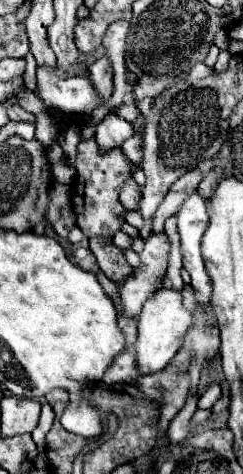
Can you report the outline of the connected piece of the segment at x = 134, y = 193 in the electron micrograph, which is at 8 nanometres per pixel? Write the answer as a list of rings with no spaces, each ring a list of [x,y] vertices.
[[[129,178],[125,182],[123,194],[121,194],[121,202],[123,202],[125,210],[137,210],[139,208],[139,200],[141,200],[141,186],[133,178]]]

